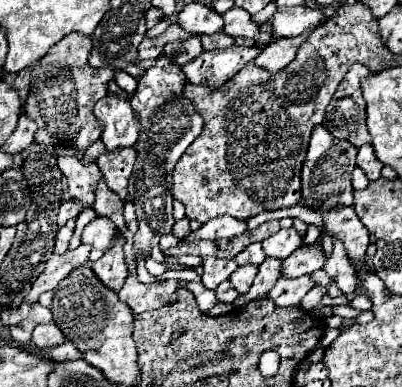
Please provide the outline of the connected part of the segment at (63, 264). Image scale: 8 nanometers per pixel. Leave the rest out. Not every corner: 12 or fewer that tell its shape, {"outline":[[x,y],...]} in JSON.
{"outline":[[91,245],[53,253],[25,301],[35,303],[89,261]]}

